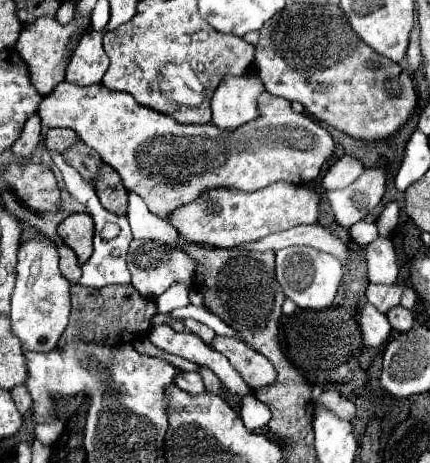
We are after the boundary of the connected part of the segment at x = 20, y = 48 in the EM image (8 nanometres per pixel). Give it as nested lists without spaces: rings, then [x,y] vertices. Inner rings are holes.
[[[44,17],[44,19],[38,19],[32,27],[26,27],[20,33],[20,39],[16,41],[16,51],[22,55],[24,63],[28,65],[32,83],[36,85],[36,89],[38,89],[40,95],[48,95],[58,83],[64,81],[66,45],[68,45],[70,37],[76,33],[78,25],[80,25],[78,23],[78,17],[72,23],[68,23],[68,25],[60,25],[56,19]]]

